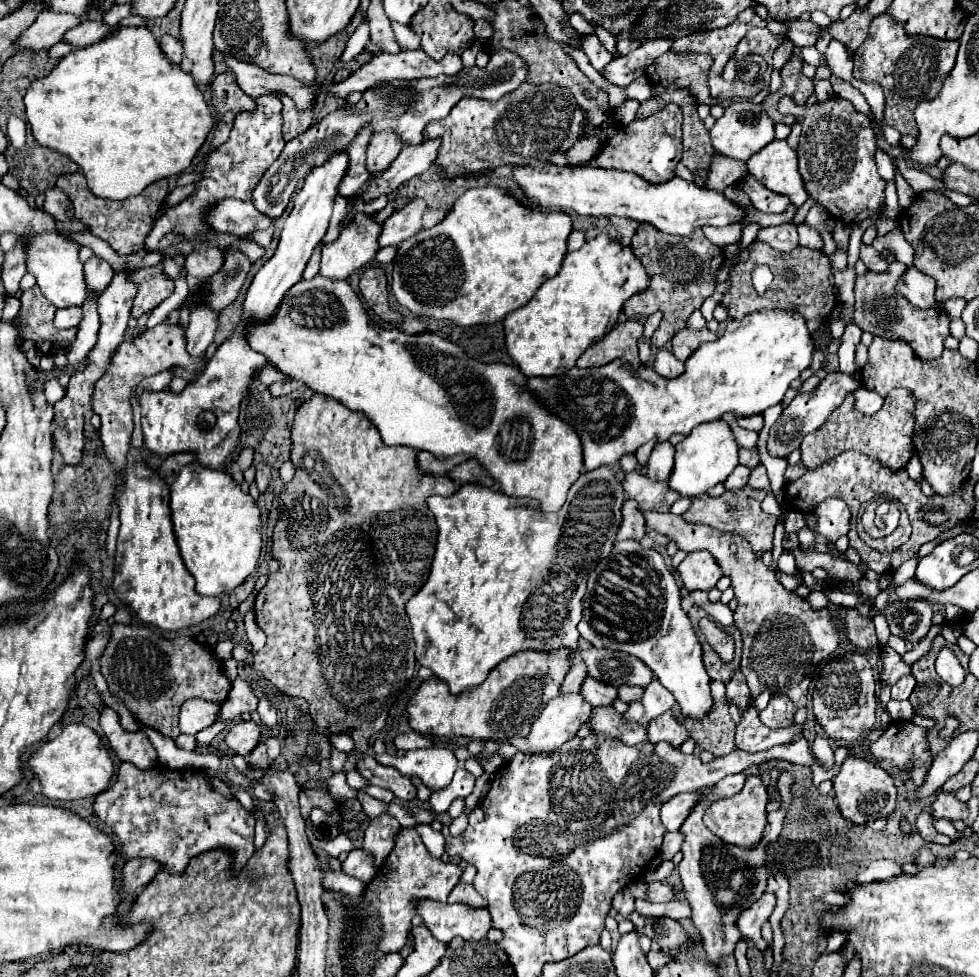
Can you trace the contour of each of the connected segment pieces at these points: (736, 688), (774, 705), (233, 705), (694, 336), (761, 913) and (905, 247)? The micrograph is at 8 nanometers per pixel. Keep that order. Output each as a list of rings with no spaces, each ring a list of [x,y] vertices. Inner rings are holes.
[[[738,670],[732,680],[726,684],[726,700],[734,706],[738,706],[740,714],[748,710],[748,706],[752,704],[752,696],[750,696],[750,690],[746,686],[746,680],[744,680],[744,674]]]
[[[774,694],[766,706],[766,710],[760,712],[760,720],[768,726],[768,728],[786,728],[794,722],[794,714],[796,714],[796,704],[792,704],[792,700],[788,700],[788,696],[780,696]]]
[[[236,678],[228,694],[228,700],[222,704],[222,710],[218,712],[214,722],[230,722],[232,716],[252,714],[256,706],[258,706],[258,698],[252,694],[248,682],[244,682],[242,678]]]
[[[684,328],[680,332],[676,332],[676,336],[672,338],[672,354],[678,360],[686,360],[700,344],[704,342],[712,342],[716,340],[716,334],[710,332],[708,328],[702,330],[694,330],[694,328]]]
[[[762,894],[750,908],[746,908],[744,912],[740,912],[736,926],[742,932],[742,936],[746,940],[750,940],[756,948],[760,948],[761,952],[765,952],[767,944],[762,938],[762,924],[770,918],[772,910],[776,904],[776,896],[774,894]]]
[[[894,228],[892,232],[888,232],[886,236],[876,237],[872,243],[872,246],[879,252],[888,250],[896,256],[896,260],[904,262],[906,266],[912,266],[912,260],[914,260],[914,250],[910,248],[910,244],[906,242],[904,234]]]

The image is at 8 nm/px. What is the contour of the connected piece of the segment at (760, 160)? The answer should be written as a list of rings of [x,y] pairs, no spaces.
[[[772,140],[756,156],[750,156],[746,164],[748,172],[768,190],[788,196],[798,208],[806,202],[808,194],[798,172],[798,158],[786,140]]]

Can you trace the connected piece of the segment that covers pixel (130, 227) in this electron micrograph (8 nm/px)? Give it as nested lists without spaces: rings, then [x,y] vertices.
[[[80,172],[68,174],[68,176],[60,176],[56,186],[62,192],[66,192],[66,196],[70,196],[70,200],[74,204],[76,218],[86,226],[86,230],[92,232],[94,236],[106,240],[122,256],[144,250],[144,238],[148,236],[148,232],[152,228],[152,220],[160,212],[162,200],[168,194],[168,182],[166,180],[158,180],[156,184],[150,184],[150,188],[146,188],[144,192],[140,192],[136,196],[130,196],[128,200],[122,200],[122,202],[104,200],[104,198],[98,198],[98,196],[94,196],[90,192],[90,188],[86,186],[86,178]]]

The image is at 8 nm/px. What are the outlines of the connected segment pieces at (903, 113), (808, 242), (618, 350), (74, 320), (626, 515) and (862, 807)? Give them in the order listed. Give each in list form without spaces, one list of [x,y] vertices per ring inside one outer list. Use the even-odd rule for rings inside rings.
[[[880,14],[870,24],[866,42],[854,52],[854,78],[862,82],[876,82],[884,90],[884,124],[896,128],[902,136],[916,136],[914,108],[920,100],[932,100],[944,84],[944,76],[952,72],[956,62],[958,42],[936,40],[932,36],[908,36],[900,24],[888,14]]]
[[[806,222],[798,224],[798,234],[800,234],[800,246],[812,248],[812,250],[820,250],[824,246],[822,236],[818,234],[818,230],[812,228],[812,226],[808,226]]]
[[[624,320],[618,322],[604,338],[596,340],[576,362],[580,368],[590,368],[590,366],[604,366],[610,360],[626,360],[632,366],[640,366],[638,358],[638,348],[636,342],[642,336],[644,326],[638,320]]]
[[[60,308],[54,316],[54,324],[56,328],[64,330],[64,328],[72,328],[72,326],[78,326],[82,318],[82,310],[80,308]]]
[[[626,502],[622,506],[622,524],[618,528],[616,542],[622,540],[642,540],[644,538],[644,518],[640,516],[636,502]]]
[[[848,756],[844,760],[838,776],[834,778],[834,792],[836,792],[836,802],[842,816],[854,824],[886,818],[894,812],[894,806],[896,806],[896,786],[892,776],[884,768],[858,756]]]

